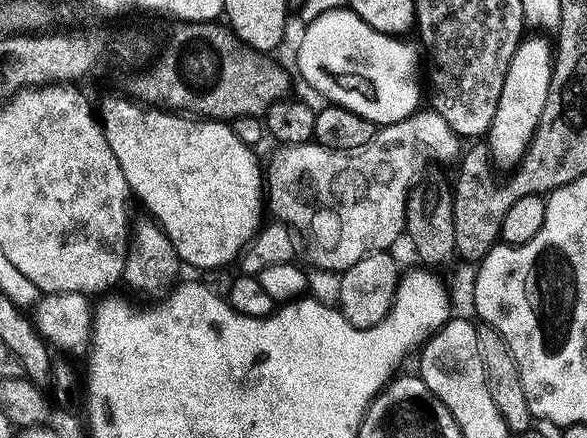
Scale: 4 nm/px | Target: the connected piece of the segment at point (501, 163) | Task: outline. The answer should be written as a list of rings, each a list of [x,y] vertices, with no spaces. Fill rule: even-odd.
[[[532,38],[521,41],[519,50],[511,62],[507,82],[503,82],[503,98],[499,98],[499,110],[487,137],[487,151],[498,169],[516,169],[529,149],[529,143],[539,128],[543,110],[547,106],[554,63],[555,48],[550,41],[549,44],[545,40]]]

